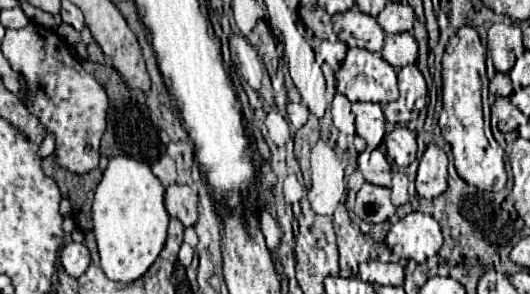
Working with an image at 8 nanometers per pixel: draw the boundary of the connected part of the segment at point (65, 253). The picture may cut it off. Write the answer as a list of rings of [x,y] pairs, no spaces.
[[[67,243],[63,249],[61,249],[61,265],[63,269],[71,275],[71,277],[79,277],[87,271],[89,263],[91,263],[91,257],[89,257],[89,251],[85,247],[85,243]]]

